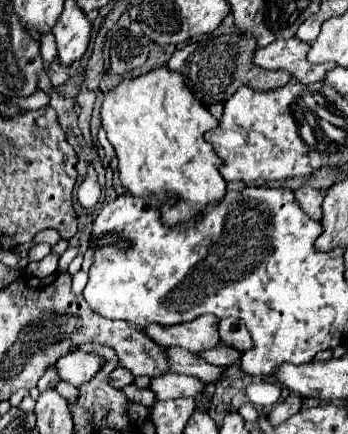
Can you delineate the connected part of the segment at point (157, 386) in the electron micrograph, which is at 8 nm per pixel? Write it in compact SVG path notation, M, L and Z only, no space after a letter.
M165 374L151 382L151 390L155 392L157 400L169 400L179 396L199 396L205 384L193 376L185 374Z

